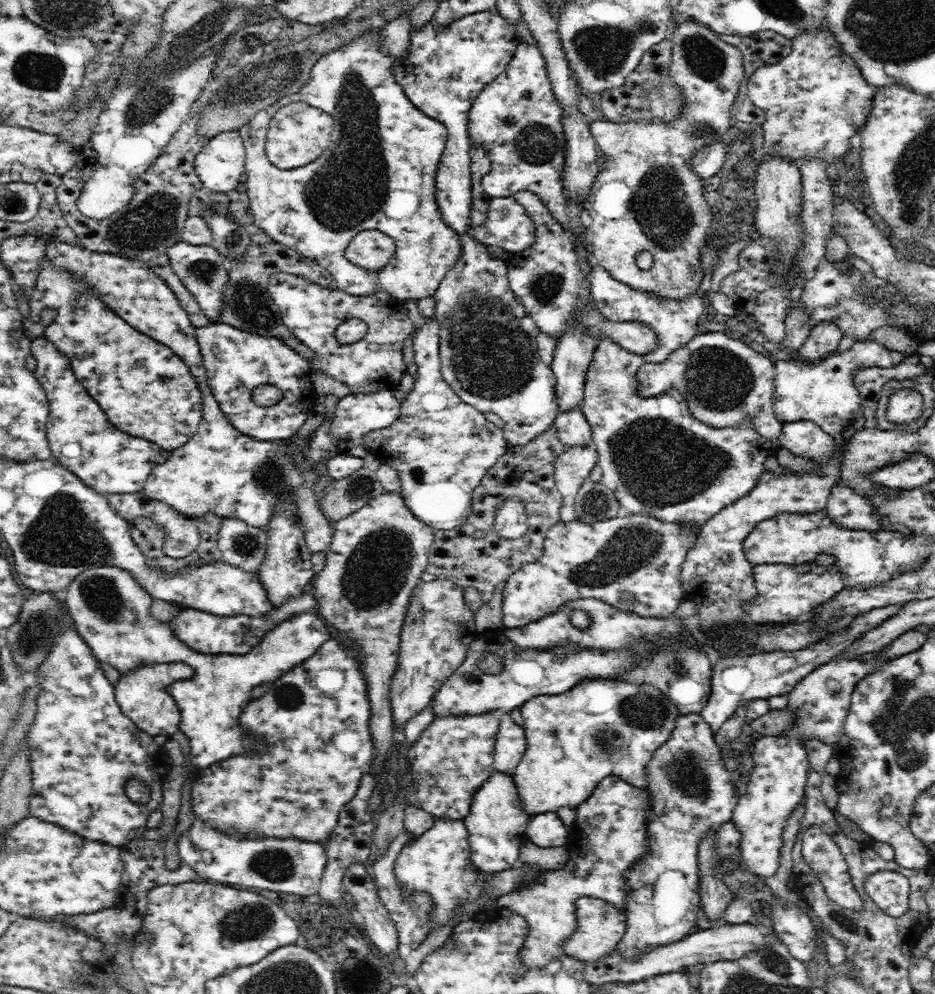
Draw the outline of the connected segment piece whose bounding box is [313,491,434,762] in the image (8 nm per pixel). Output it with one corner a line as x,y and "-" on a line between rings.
386,492
370,499
362,508
339,520
334,527
332,544
325,552
325,566
315,574
314,596
320,605
319,617
326,619
332,627
346,638
354,640
362,649
358,667
366,677
366,694
370,701
370,733
374,743
372,761
383,761
390,747
399,738
393,723
390,685
398,666
401,630
410,606
414,588
421,581
420,576
429,565
428,551
434,540
434,529
421,520
406,506
398,492

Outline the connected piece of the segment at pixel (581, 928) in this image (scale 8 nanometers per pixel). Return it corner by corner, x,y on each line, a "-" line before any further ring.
581,895
576,900
576,914
578,924
568,940
564,940
562,950
564,954
581,960
583,963
588,960
600,960
608,952
617,948
617,944
622,940
626,932
627,916
624,910
616,908
611,902
606,902
593,896

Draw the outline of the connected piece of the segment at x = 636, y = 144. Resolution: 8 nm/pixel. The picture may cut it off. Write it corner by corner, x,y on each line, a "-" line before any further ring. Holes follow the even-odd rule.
686,21
684,23
678,23
675,26
673,33
672,52
670,55
669,77
677,87
681,90
684,98
684,112
680,118
676,118
672,124
663,122
658,118
652,118
652,120
636,120
636,122
630,122
628,124
619,124
610,121
592,122
589,126
590,133
596,140
597,147
605,154
605,168
600,172
595,181
593,182
590,192
587,194
587,199
583,203
584,210
586,211
586,220
588,221
588,227
590,230
590,242
592,250
592,259
600,266
603,266
610,277
632,287
639,291
646,291
648,293
654,293
654,295
660,295
660,297
666,297
667,299
681,299
689,294
696,293
700,286
700,282
703,279
703,270
700,267
701,250
706,246
707,238
711,232
710,226
712,226
712,212
710,206
704,197
704,186
702,185
702,179
698,174
695,174
689,166
689,161
694,152
698,152
700,148
712,145
716,142
721,142
721,139
727,134
727,131
734,126
734,122
731,119
731,109
736,101
736,95
738,94
741,80
744,76
743,58
742,52
736,46
728,44
722,37
718,37
718,33
715,33
712,29
706,27
702,23
696,21
-
648,251
652,253
653,264
646,270
642,271
636,264
636,255
638,252

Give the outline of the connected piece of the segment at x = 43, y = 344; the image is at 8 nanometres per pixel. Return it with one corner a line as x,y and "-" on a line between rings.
45,336
30,340
30,352
36,358
35,378
46,393
49,416
46,434
51,457
71,470
98,494
126,494
143,490
157,465
160,448
156,443
122,432
110,422
102,407
76,379
69,360

